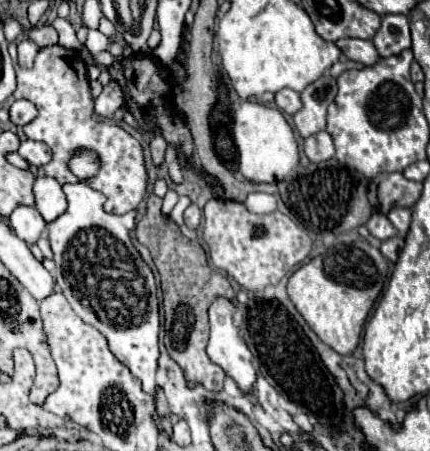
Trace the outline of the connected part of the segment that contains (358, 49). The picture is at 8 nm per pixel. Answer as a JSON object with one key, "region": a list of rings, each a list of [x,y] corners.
{"region":[[[339,39],[337,47],[347,55],[347,59],[367,67],[373,67],[373,63],[381,59],[373,41],[367,41],[367,39]]]}

